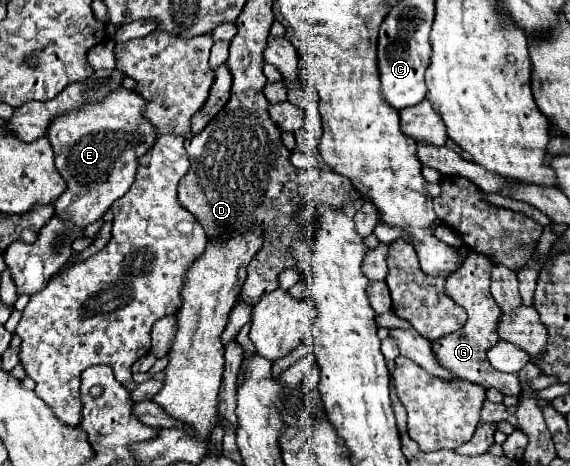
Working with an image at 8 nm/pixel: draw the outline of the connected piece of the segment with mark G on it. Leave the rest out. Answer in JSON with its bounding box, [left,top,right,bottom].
[434,250,518,396]

